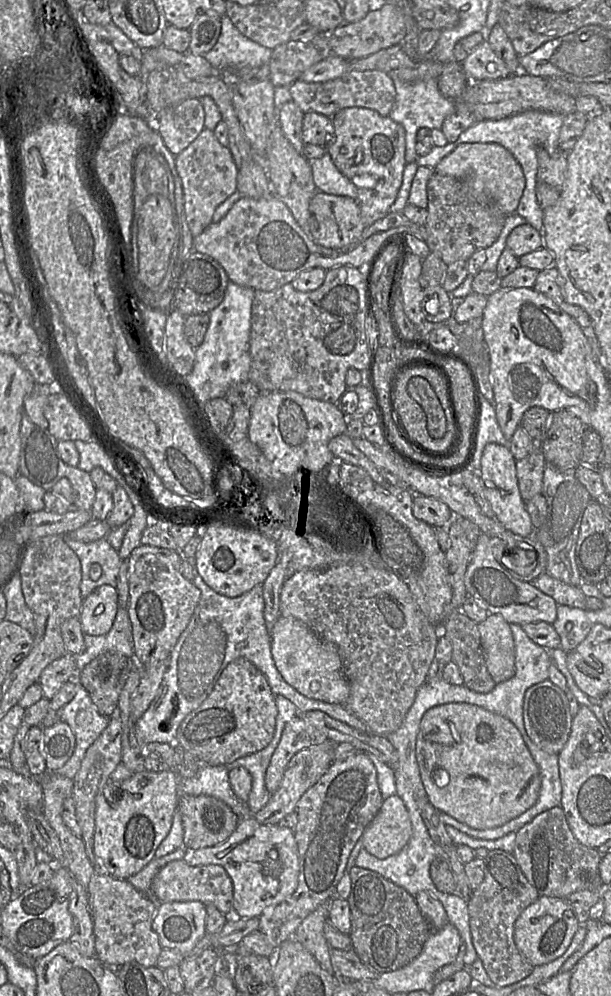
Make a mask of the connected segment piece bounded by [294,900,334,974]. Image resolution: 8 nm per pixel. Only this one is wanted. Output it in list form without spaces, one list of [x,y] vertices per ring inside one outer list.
[[[331,900],[320,905],[298,926],[294,938],[299,941],[326,971],[334,974],[330,947],[324,936]]]

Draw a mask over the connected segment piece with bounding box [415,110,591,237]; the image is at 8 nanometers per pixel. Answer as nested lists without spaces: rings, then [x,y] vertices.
[[[528,110],[503,119],[484,119],[462,132],[455,142],[448,142],[445,146],[434,146],[429,153],[418,157],[415,163],[418,166],[434,169],[442,158],[462,143],[497,143],[502,145],[520,164],[525,176],[525,188],[515,213],[525,218],[526,223],[532,225],[543,237],[543,210],[540,208],[536,197],[538,148],[544,147],[549,152],[561,150],[568,153],[582,135],[590,116],[577,111],[568,115],[561,115]]]

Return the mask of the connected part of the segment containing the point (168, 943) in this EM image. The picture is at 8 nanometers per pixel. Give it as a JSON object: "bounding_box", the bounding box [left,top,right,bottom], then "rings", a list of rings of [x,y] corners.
{"bounding_box":[152,901,206,953],"rings":[[[174,901],[160,903],[152,921],[152,929],[157,933],[163,949],[176,949],[188,953],[206,934],[205,919],[205,905],[201,902]]]}

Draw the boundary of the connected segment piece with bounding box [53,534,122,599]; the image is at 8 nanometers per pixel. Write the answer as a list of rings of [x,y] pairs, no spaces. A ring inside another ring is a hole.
[[[53,534],[53,535],[64,535],[65,541],[69,545],[69,547],[77,554],[80,563],[81,563],[81,569],[82,569],[82,580],[80,584],[80,590],[81,590],[81,595],[83,599],[87,597],[89,594],[91,594],[96,588],[100,587],[103,584],[109,584],[111,586],[116,587],[117,582],[118,582],[118,574],[120,571],[120,567],[122,565],[122,559],[119,556],[118,551],[108,542],[106,538],[101,538],[97,541],[93,542],[82,542],[78,541],[75,539],[72,539],[68,534]],[[94,563],[99,563],[102,566],[102,574],[101,577],[97,580],[92,580],[89,576],[89,569],[92,564]]]

